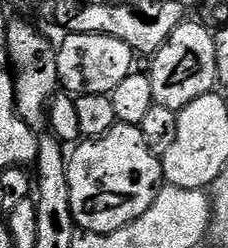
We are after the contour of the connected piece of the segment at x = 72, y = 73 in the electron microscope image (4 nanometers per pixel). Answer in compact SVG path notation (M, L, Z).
M74 32L64 37L61 45L56 45L57 83L69 96L76 98L87 94L109 96L135 71L135 54L127 42L119 42L119 38L100 36L99 34L79 34Z

